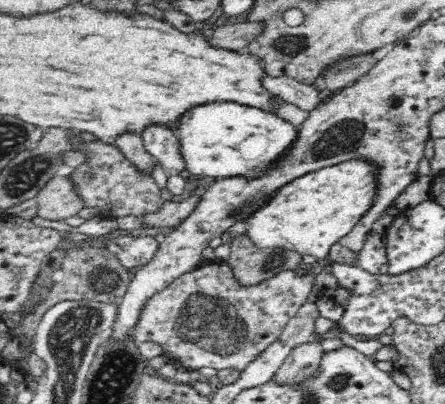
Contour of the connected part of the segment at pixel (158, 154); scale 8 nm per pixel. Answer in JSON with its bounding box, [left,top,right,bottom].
[141,129,186,170]

